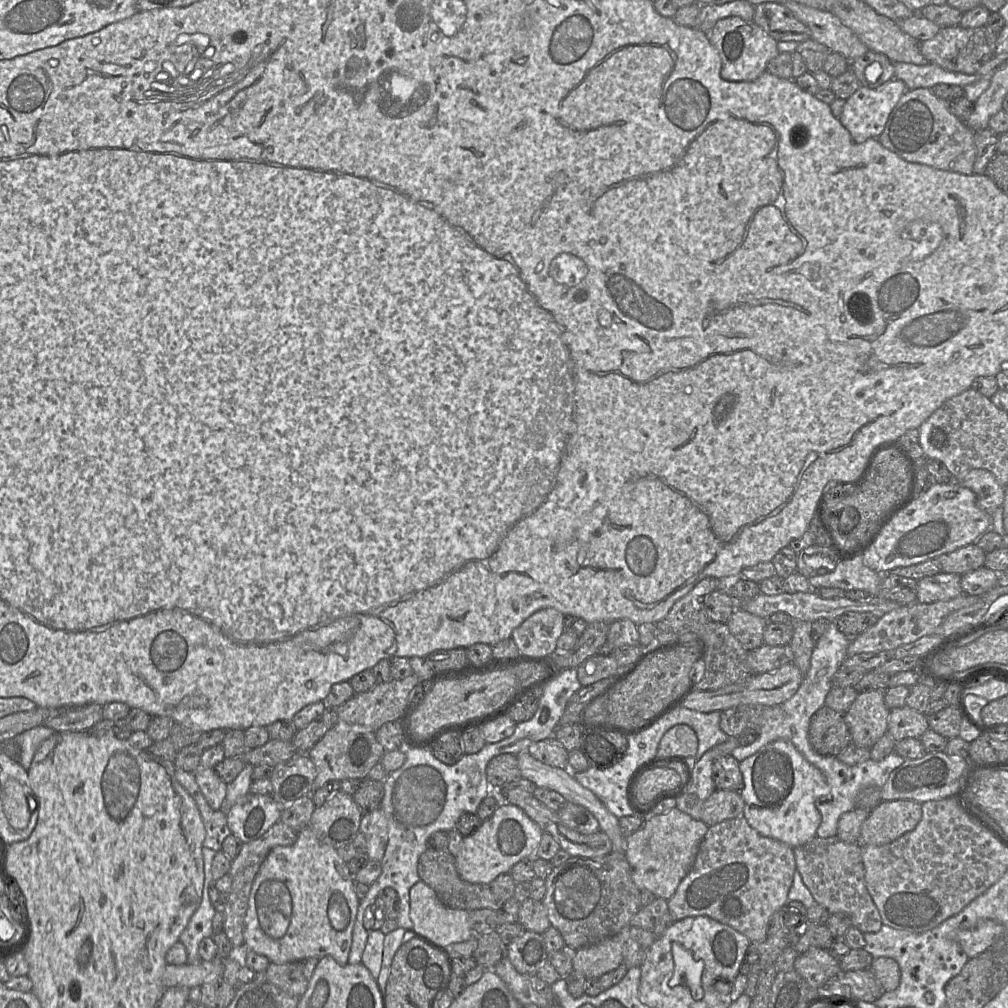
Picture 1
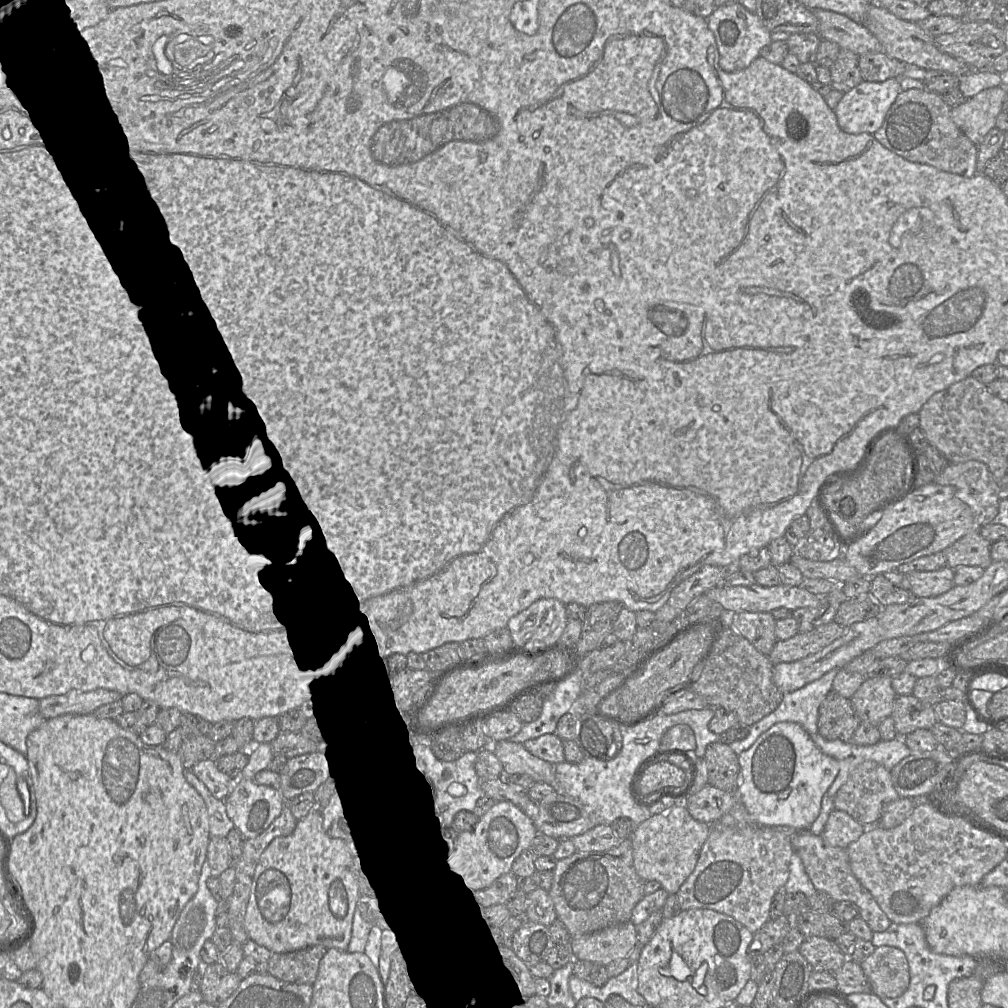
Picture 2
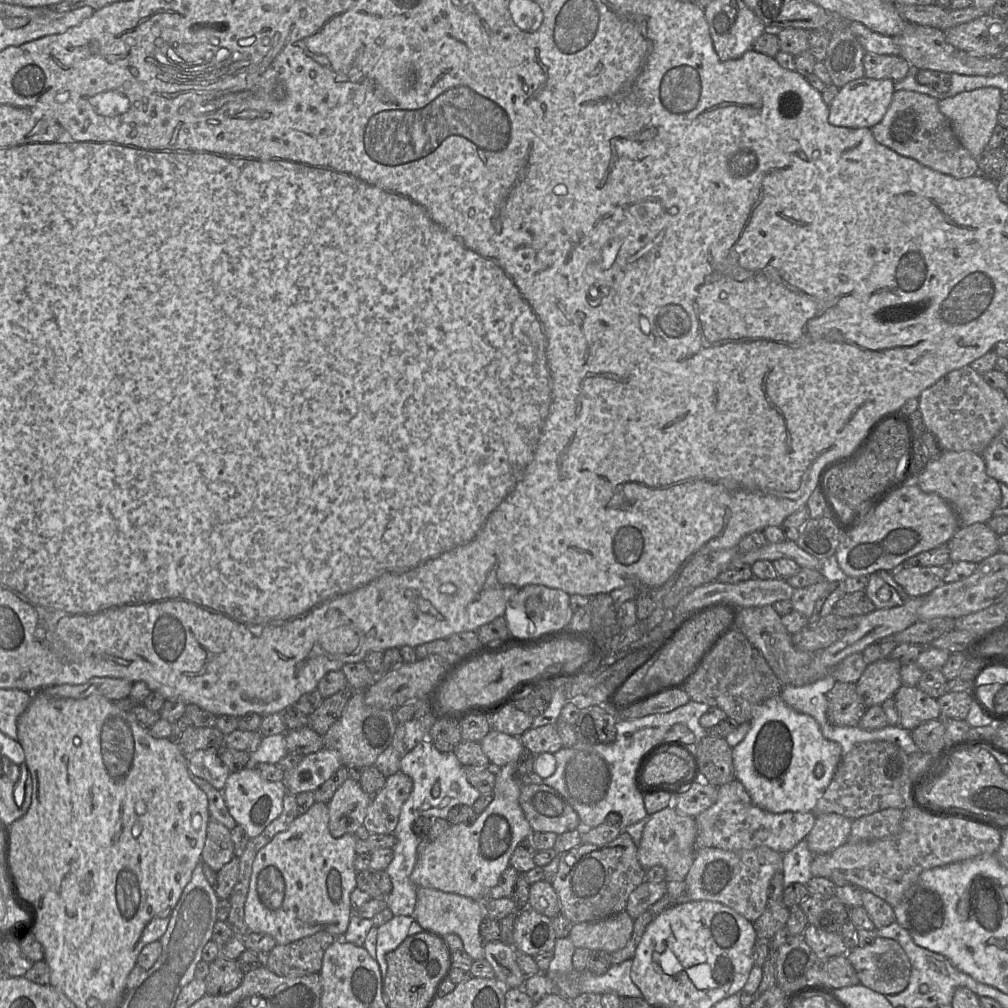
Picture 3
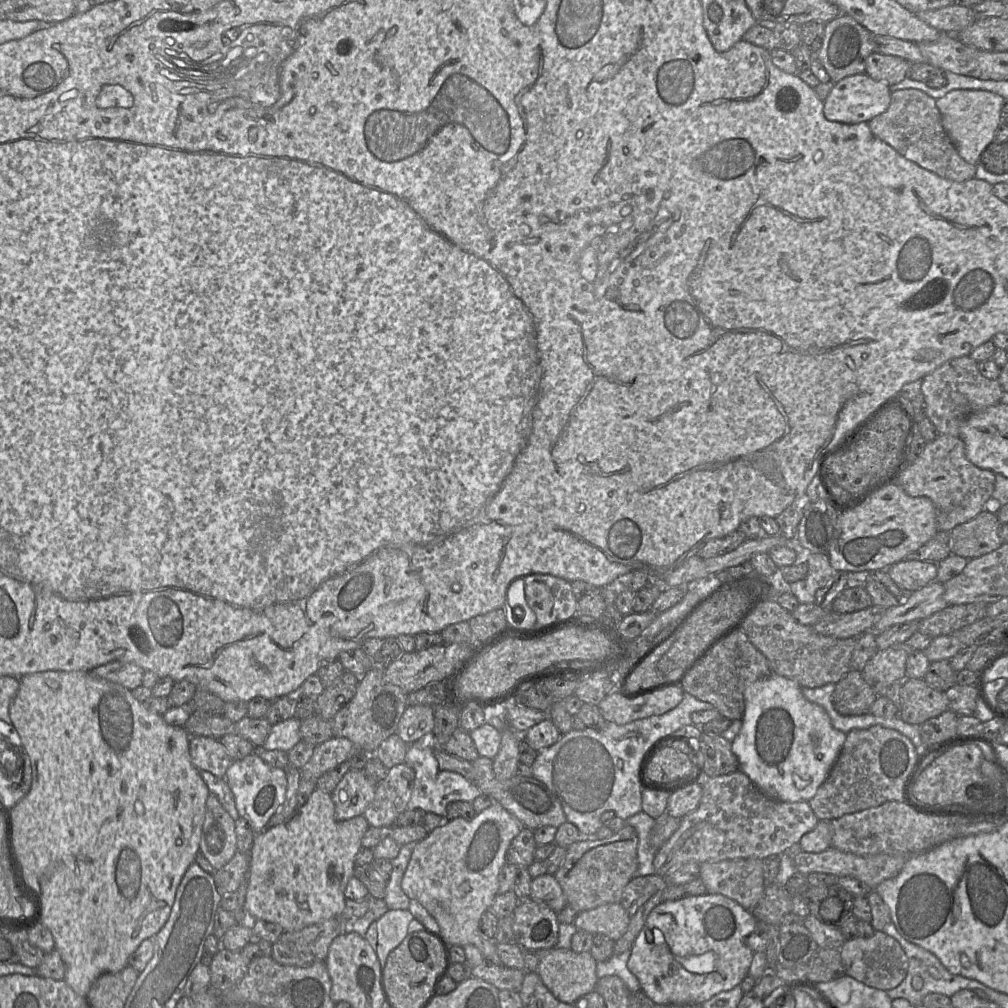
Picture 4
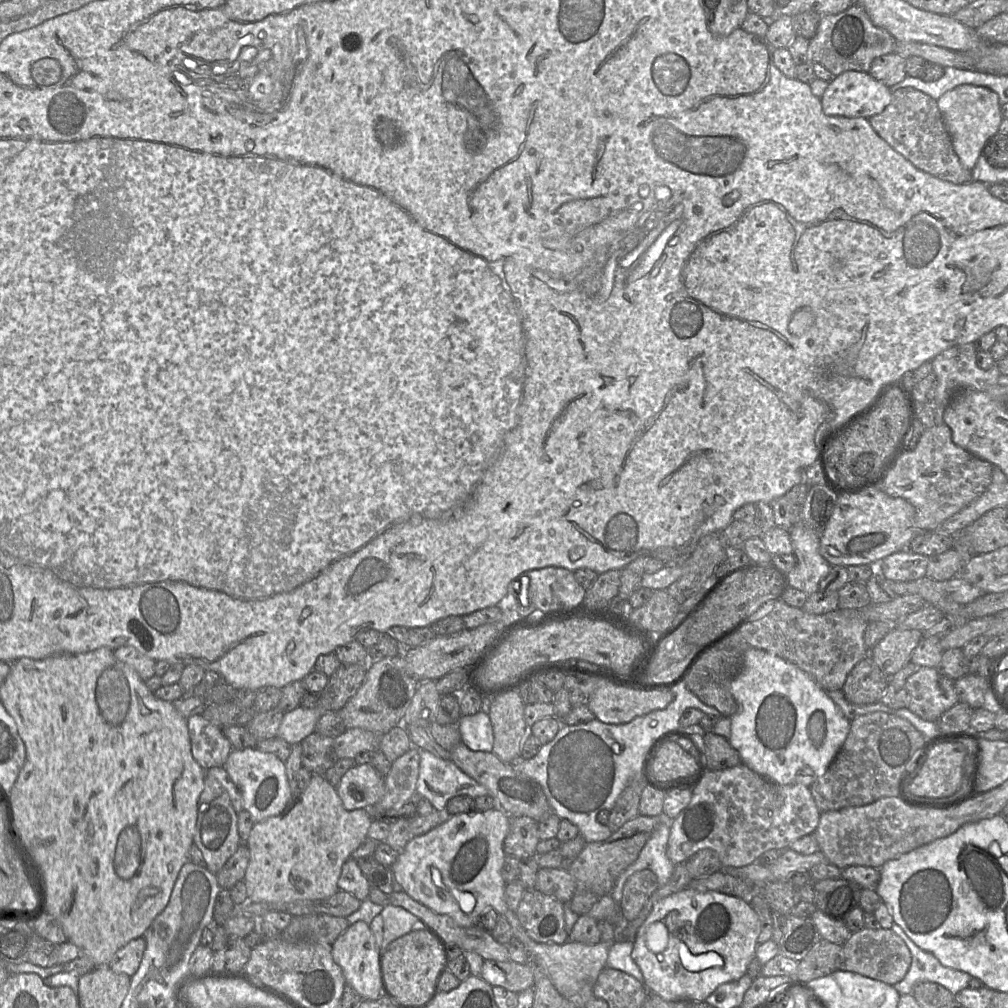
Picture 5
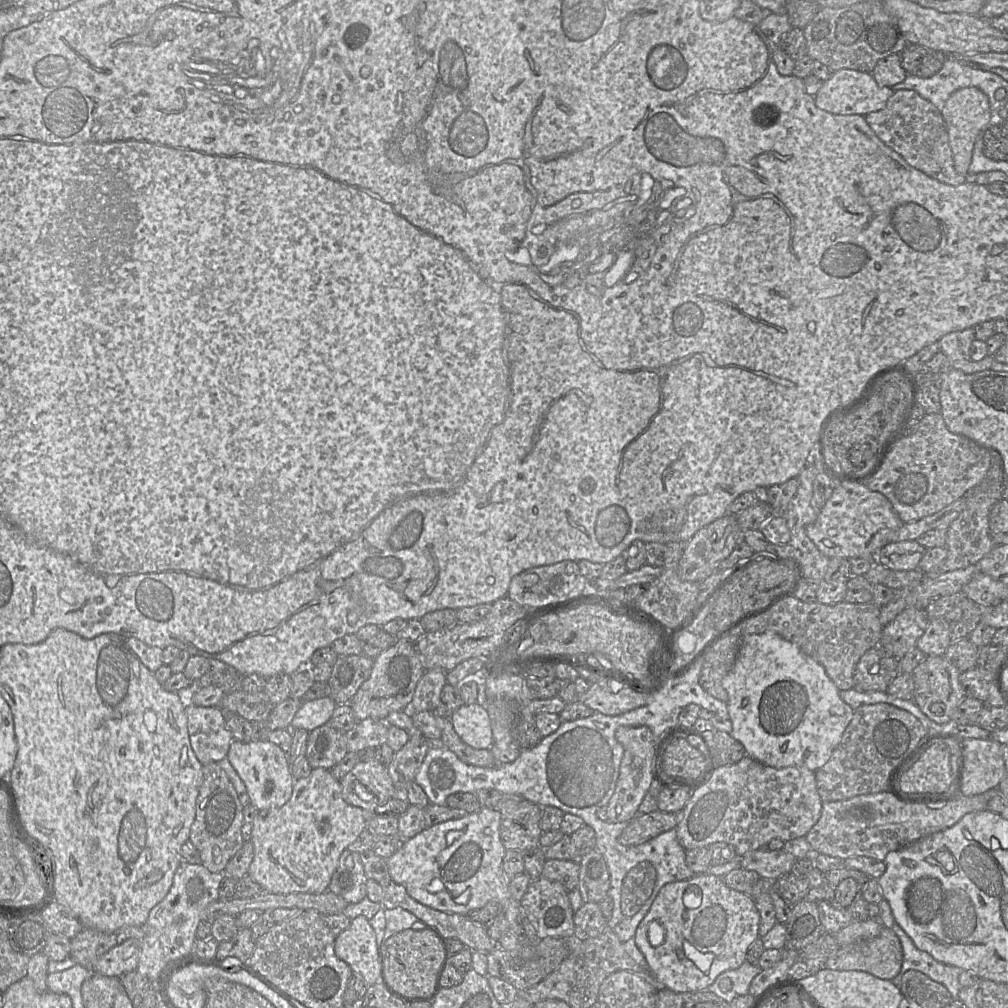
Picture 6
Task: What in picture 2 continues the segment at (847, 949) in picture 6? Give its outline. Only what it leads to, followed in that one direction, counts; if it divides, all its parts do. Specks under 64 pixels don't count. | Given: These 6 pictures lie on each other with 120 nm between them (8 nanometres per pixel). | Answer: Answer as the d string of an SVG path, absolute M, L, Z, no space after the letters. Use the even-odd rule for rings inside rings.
M877 947L860 963L860 967L871 985L871 992L879 998L899 997L909 986L908 961L899 948Z

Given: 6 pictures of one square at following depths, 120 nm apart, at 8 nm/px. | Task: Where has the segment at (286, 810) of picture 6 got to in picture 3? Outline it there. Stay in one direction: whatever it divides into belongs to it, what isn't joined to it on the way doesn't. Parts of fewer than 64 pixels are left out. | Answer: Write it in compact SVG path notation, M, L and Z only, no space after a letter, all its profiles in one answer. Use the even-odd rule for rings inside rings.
M315 802L306 813L299 815L287 830L275 835L257 853L244 907L245 923L249 931L268 934L277 944L288 944L320 931L342 938L353 914L350 896L357 887L354 868L357 855L355 845L355 833L347 833L339 838L331 835L328 805Z

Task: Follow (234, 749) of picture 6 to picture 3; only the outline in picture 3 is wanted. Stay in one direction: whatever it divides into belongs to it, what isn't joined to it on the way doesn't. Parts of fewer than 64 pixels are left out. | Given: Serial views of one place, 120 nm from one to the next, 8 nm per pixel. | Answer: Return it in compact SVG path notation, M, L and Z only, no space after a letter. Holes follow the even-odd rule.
M250 767L230 773L223 789L225 802L230 814L237 824L244 828L250 838L261 834L281 814L283 798L286 793L287 790L283 781L268 781L256 768Z

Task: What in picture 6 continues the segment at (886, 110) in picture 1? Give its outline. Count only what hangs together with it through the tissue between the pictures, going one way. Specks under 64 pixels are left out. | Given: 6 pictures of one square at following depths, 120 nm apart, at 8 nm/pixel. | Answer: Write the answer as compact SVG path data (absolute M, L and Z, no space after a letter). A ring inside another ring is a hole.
M840 69L823 82L814 102L819 109L832 114L865 116L883 109L893 93L890 87L879 87L871 73Z

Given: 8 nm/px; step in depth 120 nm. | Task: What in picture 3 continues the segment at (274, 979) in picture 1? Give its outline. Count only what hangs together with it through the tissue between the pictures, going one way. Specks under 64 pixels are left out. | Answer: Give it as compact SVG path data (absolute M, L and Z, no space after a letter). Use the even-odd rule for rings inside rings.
M320 931L288 944L277 944L268 955L267 968L281 977L319 973L323 956L337 938Z

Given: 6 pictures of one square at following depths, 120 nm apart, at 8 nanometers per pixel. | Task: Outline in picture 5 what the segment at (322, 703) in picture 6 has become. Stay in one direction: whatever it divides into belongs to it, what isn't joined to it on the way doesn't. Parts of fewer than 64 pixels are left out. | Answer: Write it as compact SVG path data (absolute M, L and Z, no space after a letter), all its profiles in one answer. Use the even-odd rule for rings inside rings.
M297 706L285 713L277 731L277 736L293 745L300 743L315 730L322 711L319 708Z

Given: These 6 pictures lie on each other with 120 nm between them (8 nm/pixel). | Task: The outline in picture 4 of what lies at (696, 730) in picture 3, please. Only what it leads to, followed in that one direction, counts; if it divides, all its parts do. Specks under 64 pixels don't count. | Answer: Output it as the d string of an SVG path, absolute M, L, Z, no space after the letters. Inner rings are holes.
M684 692L682 701L672 710L662 714L634 720L624 725L605 722L600 729L572 729L561 735L559 740L550 747L538 750L537 756L531 765L532 776L543 782L557 797L567 821L574 824L582 835L596 834L603 826L600 819L605 811L613 811L616 816L626 820L626 825L635 828L638 836L638 869L636 876L656 874L653 861L656 850L649 843L649 834L656 819L642 811L642 791L638 782L638 766L644 752L650 745L660 738L670 736L683 726L694 725L691 714L695 711L705 711L714 708L713 705L703 702Z

